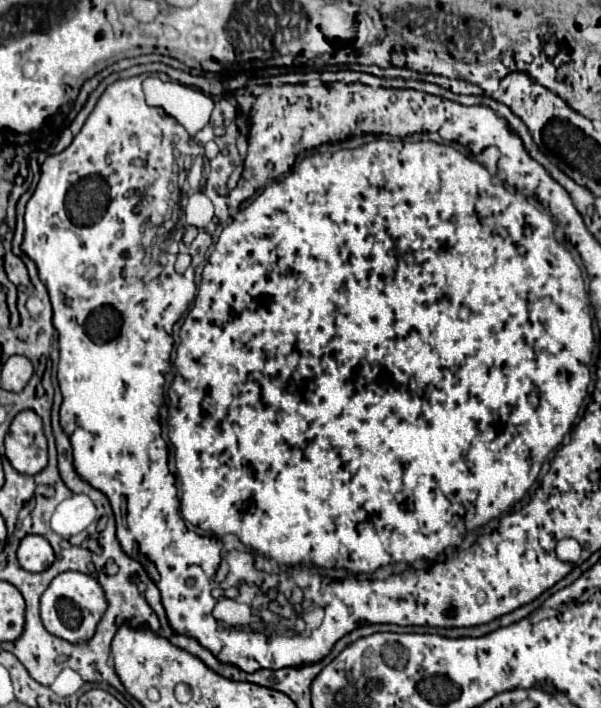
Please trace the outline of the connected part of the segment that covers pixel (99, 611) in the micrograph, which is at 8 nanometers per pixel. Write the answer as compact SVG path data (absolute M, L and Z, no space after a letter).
M78 571L60 573L40 599L40 615L46 631L68 643L90 641L106 609L108 609L108 601L104 597L100 583L92 575L78 573Z

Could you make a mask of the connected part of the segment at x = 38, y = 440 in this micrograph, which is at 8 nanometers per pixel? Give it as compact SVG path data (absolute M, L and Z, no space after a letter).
M20 411L6 435L6 457L18 473L36 475L48 463L42 419L34 411Z

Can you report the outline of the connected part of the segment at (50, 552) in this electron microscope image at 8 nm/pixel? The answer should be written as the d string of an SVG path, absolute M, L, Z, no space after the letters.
M26 535L18 547L18 561L22 561L22 569L30 573L46 571L56 559L52 545L40 535Z

